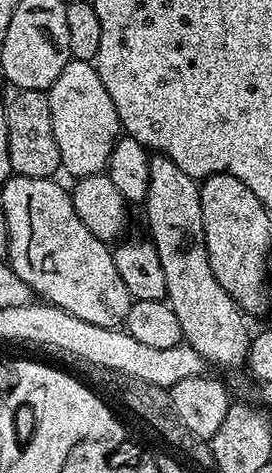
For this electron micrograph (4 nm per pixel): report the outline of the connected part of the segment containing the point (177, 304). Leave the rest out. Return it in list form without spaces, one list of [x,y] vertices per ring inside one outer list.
[[[153,155],[148,161],[148,228],[156,245],[162,270],[166,273],[166,299],[182,326],[183,343],[188,344],[209,364],[236,368],[248,358],[250,331],[245,313],[218,286],[210,270],[206,238],[202,230],[200,184],[186,170],[178,170],[168,156]]]

